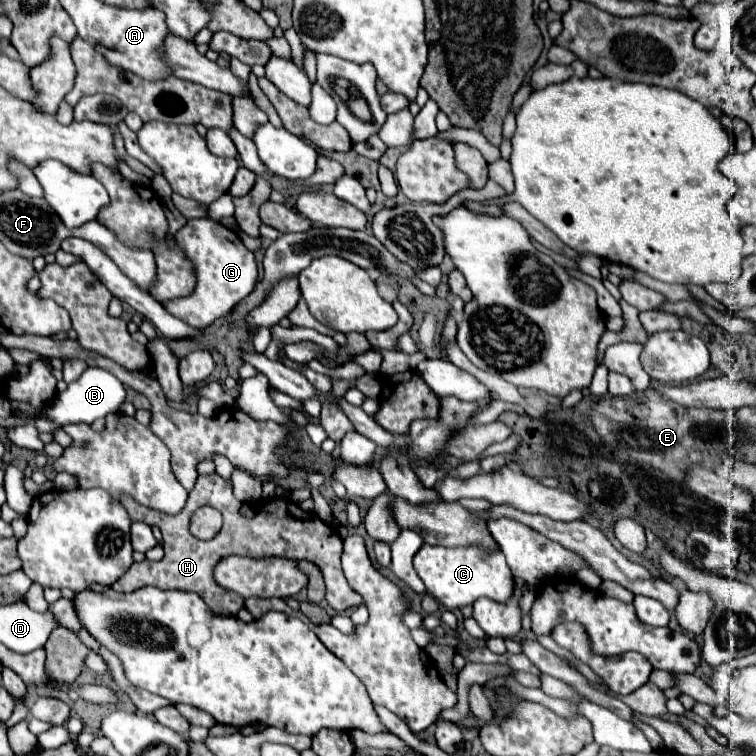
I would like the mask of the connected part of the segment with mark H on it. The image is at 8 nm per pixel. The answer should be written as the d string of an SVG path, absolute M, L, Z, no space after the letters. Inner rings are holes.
M212 474L212 476L198 476L196 486L188 494L186 506L174 516L162 514L158 510L150 510L146 506L140 506L128 494L122 494L120 502L128 510L132 520L140 520L140 522L146 522L146 524L152 524L152 526L156 524L160 528L160 532L164 536L162 546L164 546L166 558L162 558L160 562L144 560L140 564L132 564L114 582L112 588L116 592L136 592L144 586L154 586L154 588L164 588L164 590L186 590L186 592L196 592L214 612L238 614L238 610L242 608L244 598L240 598L240 594L236 594L232 590L226 590L226 588L218 586L216 580L214 580L214 566L222 558L238 554L238 556L250 556L250 558L262 558L264 556L264 558L308 560L308 562L312 562L320 568L320 572L324 576L324 582L326 582L326 600L336 612L344 612L348 608L356 608L356 606L362 604L362 596L356 594L348 586L348 582L342 574L342 566L340 566L342 538L338 536L338 532L324 526L322 520L314 514L310 516L310 522L298 518L296 512L294 512L298 508L286 498L266 500L262 510L258 510L256 518L246 520L238 512L240 502L232 494L232 484L224 478L220 478L218 474ZM200 506L212 506L212 508L220 510L222 516L224 516L222 530L210 542L200 542L188 530L188 520L192 516L192 510L198 510Z

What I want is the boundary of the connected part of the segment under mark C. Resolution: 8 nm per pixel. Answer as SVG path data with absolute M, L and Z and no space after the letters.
M424 544L414 556L414 570L426 584L426 592L434 596L448 610L472 606L478 598L486 596L494 602L506 604L514 594L514 576L500 552L486 552L480 546L444 548Z

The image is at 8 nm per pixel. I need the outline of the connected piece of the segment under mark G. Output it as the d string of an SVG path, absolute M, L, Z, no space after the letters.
M188 220L184 228L176 232L176 240L188 252L188 258L196 266L198 286L192 296L174 300L172 304L164 304L168 312L180 316L192 328L206 328L214 320L224 318L240 300L244 300L256 286L258 268L254 254L242 244L236 232L228 230L220 222L214 220Z

